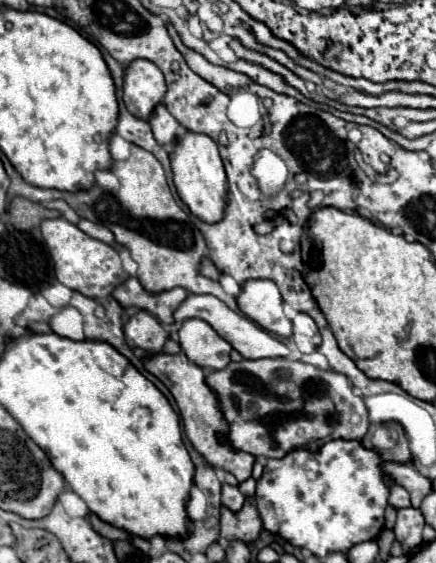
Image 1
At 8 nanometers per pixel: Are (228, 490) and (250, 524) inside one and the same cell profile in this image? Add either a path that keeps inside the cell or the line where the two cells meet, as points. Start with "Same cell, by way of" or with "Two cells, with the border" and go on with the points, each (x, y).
Two cells, with the border (223, 506), (228, 507), (230, 510), (233, 510), (234, 512), (240, 511), (245, 500), (245, 496)

